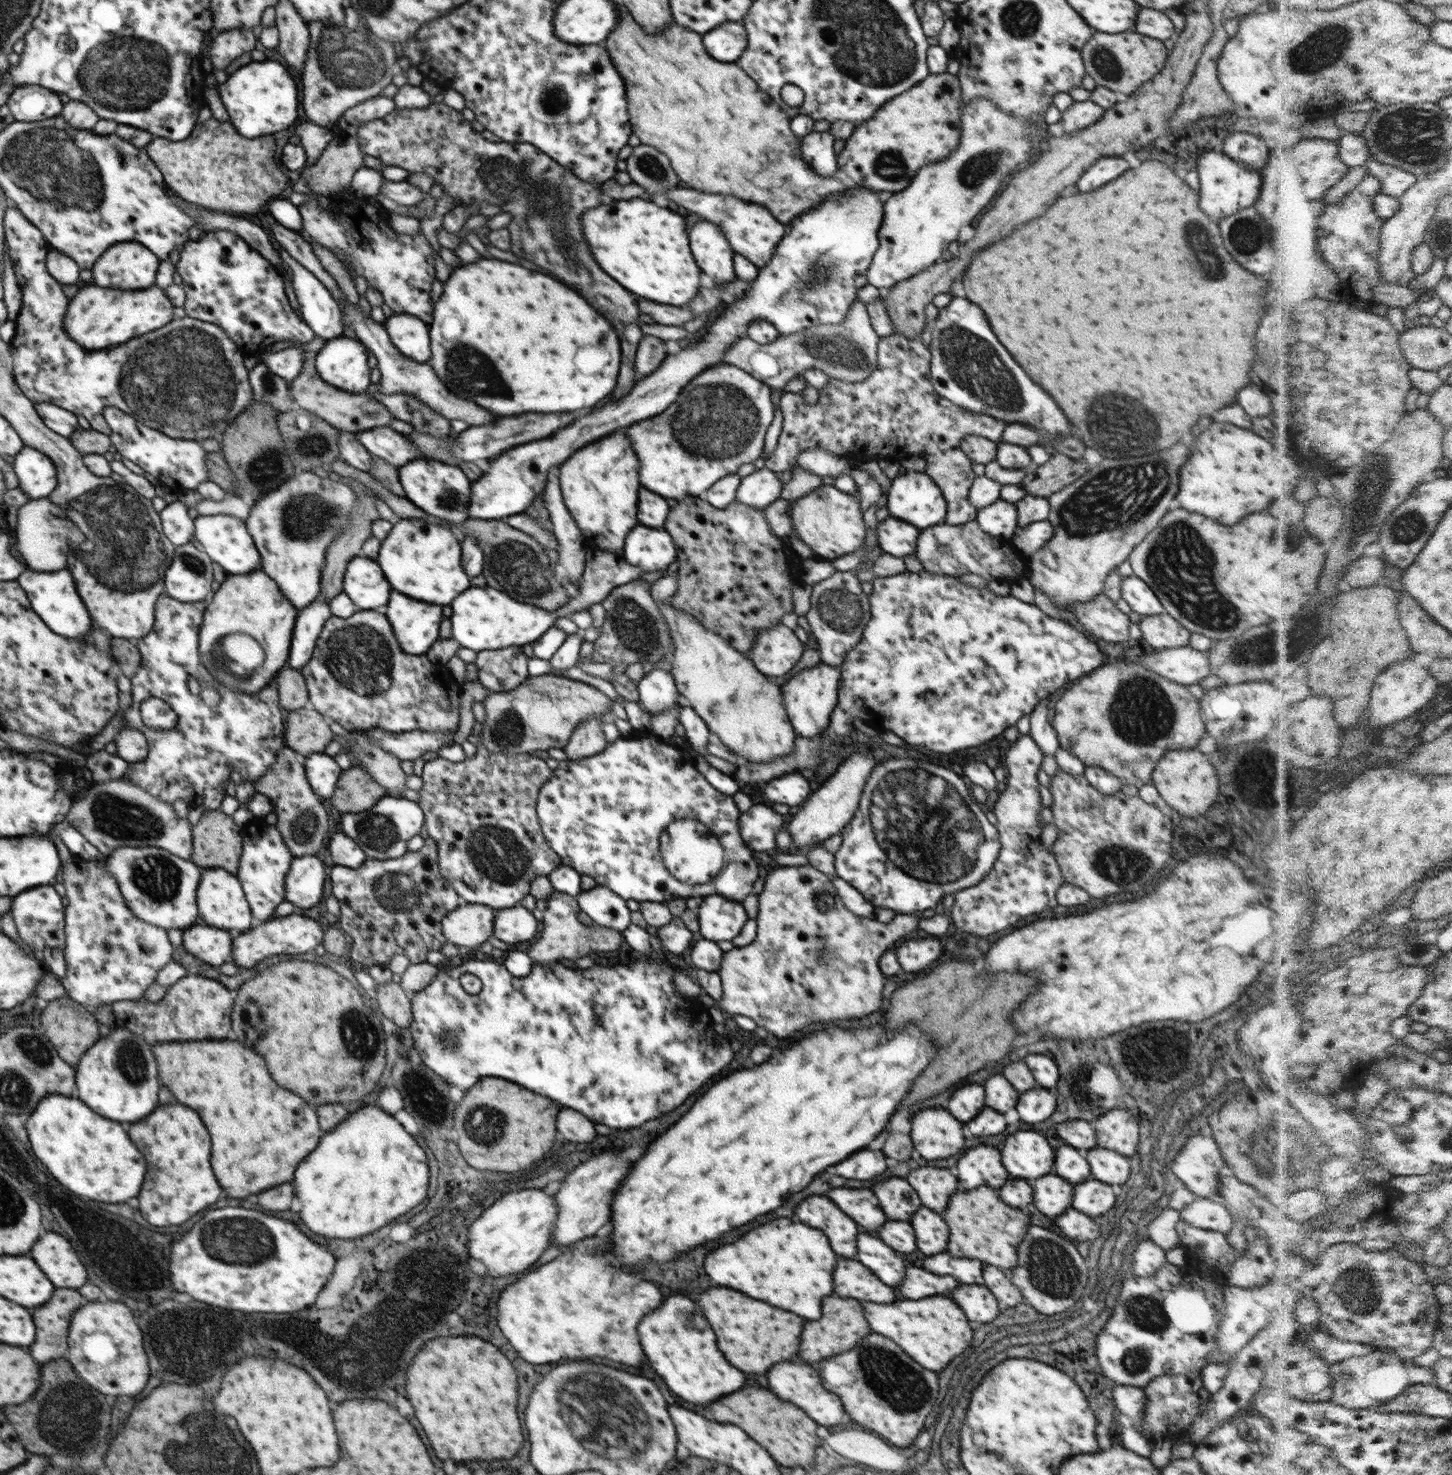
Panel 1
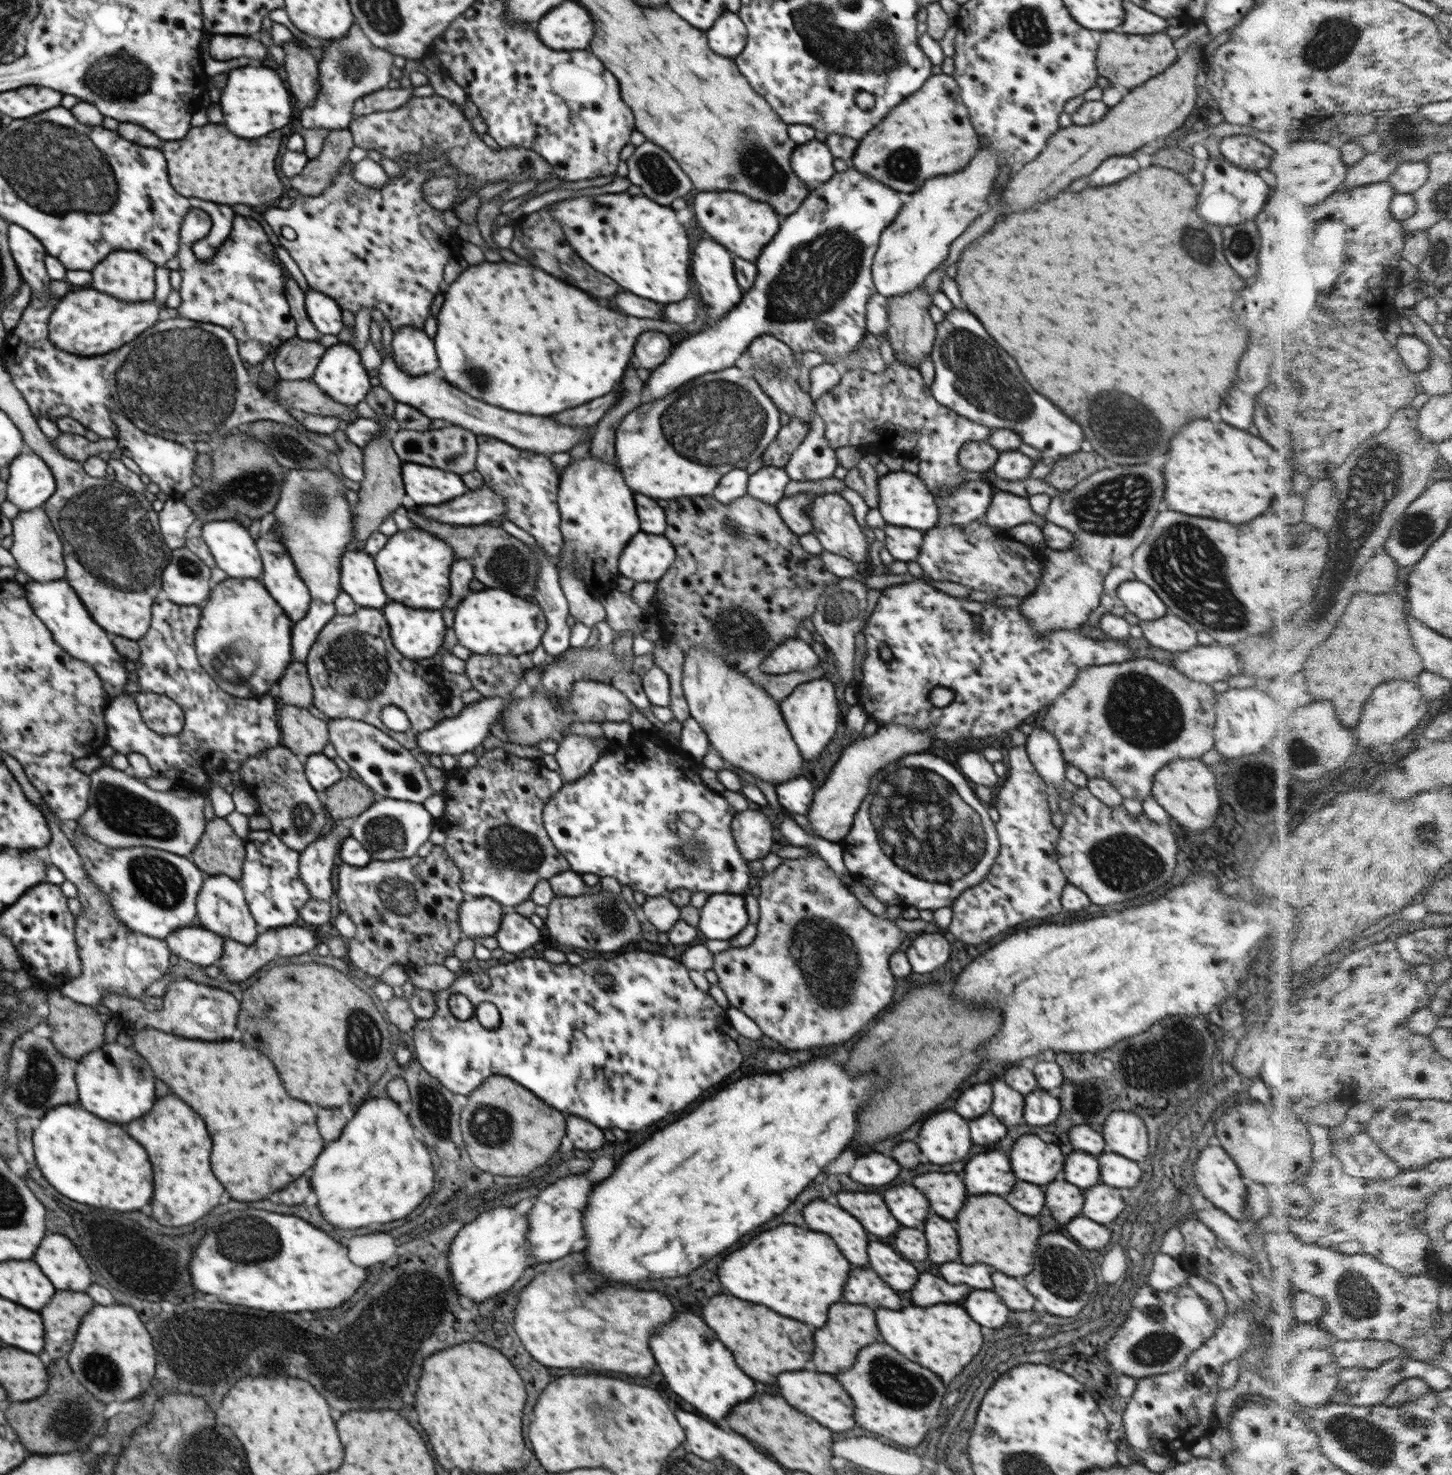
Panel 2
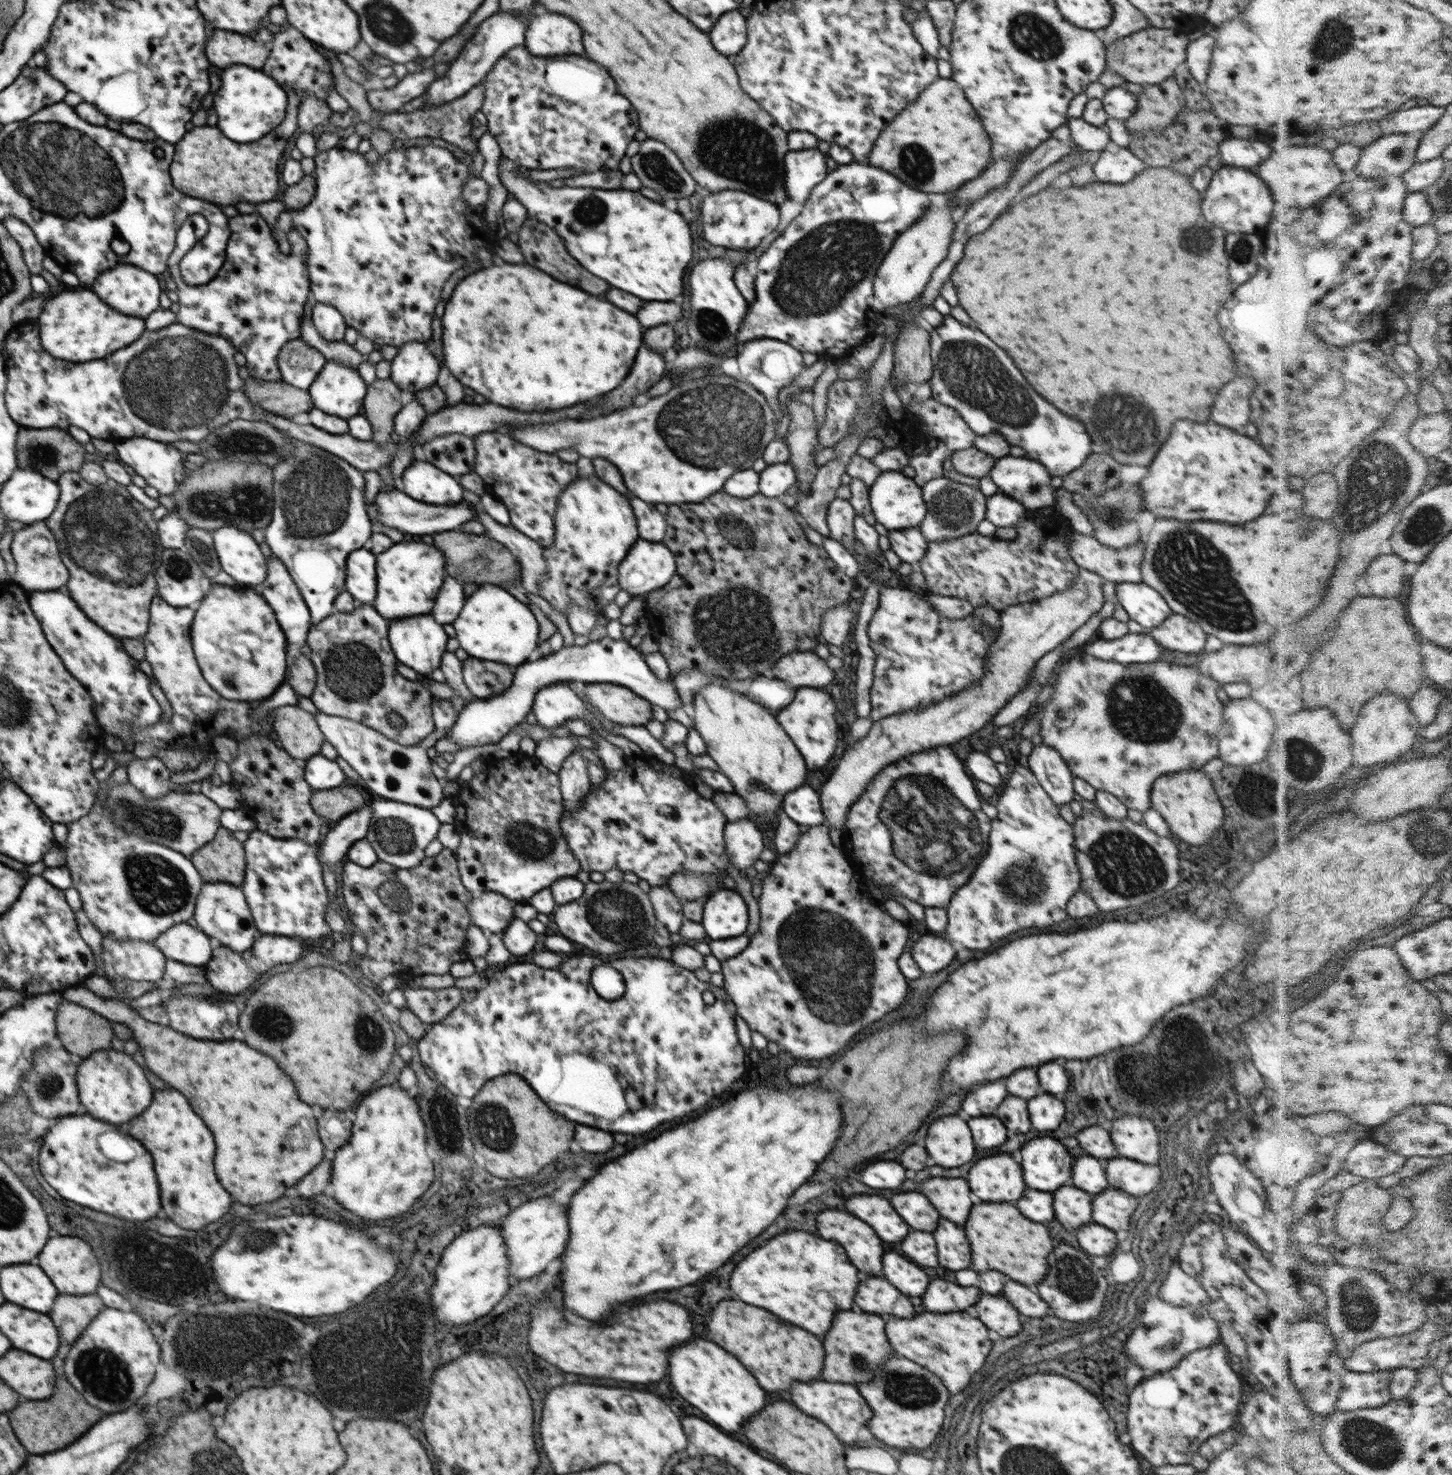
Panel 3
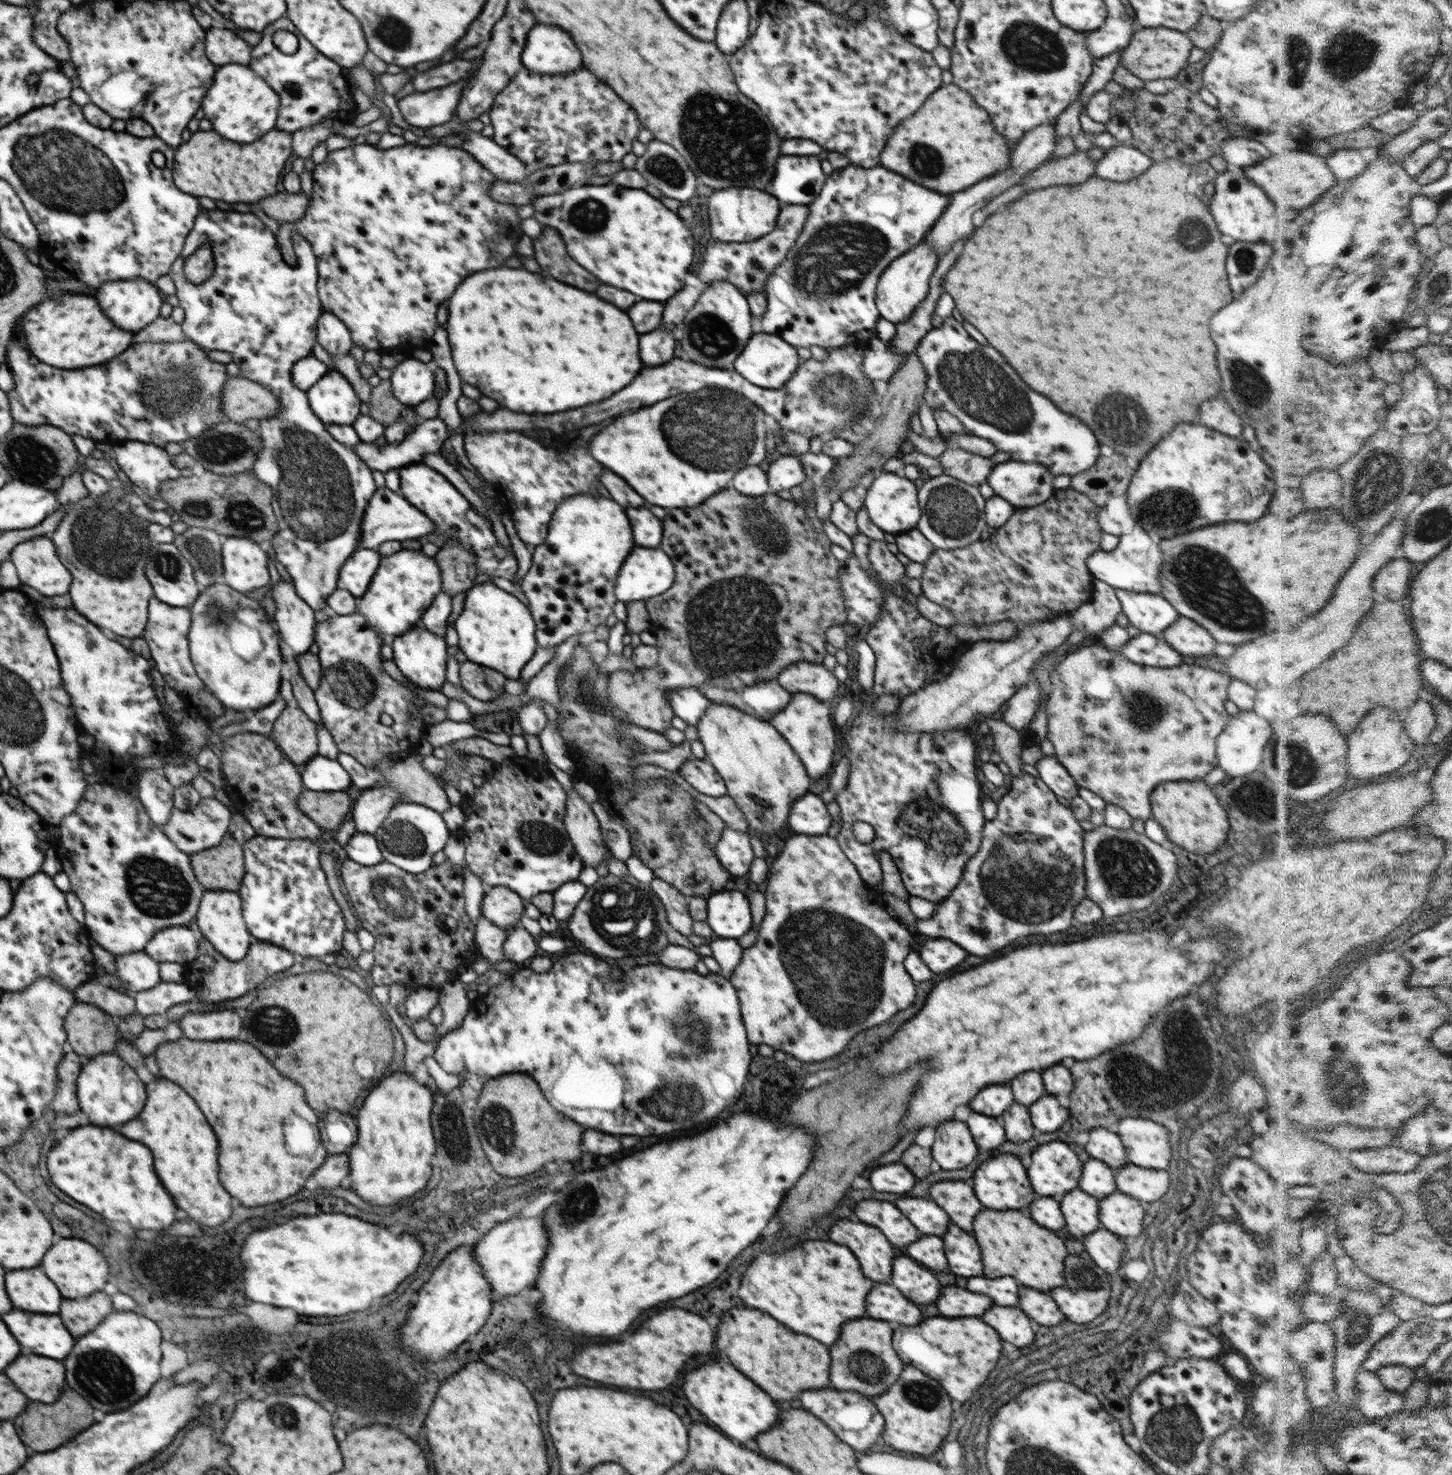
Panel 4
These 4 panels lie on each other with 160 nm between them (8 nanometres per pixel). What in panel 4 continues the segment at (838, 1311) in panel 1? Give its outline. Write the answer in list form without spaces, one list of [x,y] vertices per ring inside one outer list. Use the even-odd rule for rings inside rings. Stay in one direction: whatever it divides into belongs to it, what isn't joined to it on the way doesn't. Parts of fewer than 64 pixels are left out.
[[[860,1318],[850,1320],[842,1326],[838,1342],[830,1348],[832,1366],[830,1366],[830,1382],[834,1388],[854,1391],[865,1397],[884,1394],[896,1382],[906,1364],[900,1360],[898,1353],[892,1348],[892,1328],[888,1322]]]

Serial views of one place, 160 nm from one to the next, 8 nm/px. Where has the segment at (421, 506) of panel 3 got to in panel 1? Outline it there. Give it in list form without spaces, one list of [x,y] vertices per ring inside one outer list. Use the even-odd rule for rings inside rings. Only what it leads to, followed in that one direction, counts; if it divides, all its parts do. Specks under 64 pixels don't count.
[[[848,189],[846,193],[828,197],[826,201],[820,202],[820,206],[812,208],[808,214],[802,214],[800,218],[796,218],[796,222],[792,222],[792,226],[790,226],[794,230],[787,232],[786,236],[778,242],[770,262],[761,268],[757,278],[750,282],[750,290],[746,292],[746,296],[730,303],[704,336],[700,339],[693,338],[668,353],[662,364],[652,374],[638,380],[632,387],[632,392],[629,392],[624,398],[619,398],[618,402],[606,404],[600,410],[580,416],[574,424],[558,430],[556,434],[552,434],[544,440],[520,444],[512,450],[508,449],[506,454],[502,452],[494,458],[481,478],[471,484],[469,516],[489,521],[504,520],[505,517],[525,513],[528,506],[532,504],[531,502],[544,492],[547,485],[547,472],[553,465],[561,465],[578,449],[588,445],[588,442],[596,441],[605,435],[610,435],[614,430],[622,430],[635,422],[652,418],[656,414],[664,412],[680,396],[687,383],[699,376],[702,371],[723,364],[725,350],[728,350],[739,339],[738,330],[741,326],[748,326],[760,318],[773,324],[779,334],[792,334],[806,330],[809,326],[842,324],[852,303],[857,302],[858,288],[867,284],[866,270],[873,262],[872,258],[880,245],[878,230],[881,227],[883,216],[883,203],[877,193]]]

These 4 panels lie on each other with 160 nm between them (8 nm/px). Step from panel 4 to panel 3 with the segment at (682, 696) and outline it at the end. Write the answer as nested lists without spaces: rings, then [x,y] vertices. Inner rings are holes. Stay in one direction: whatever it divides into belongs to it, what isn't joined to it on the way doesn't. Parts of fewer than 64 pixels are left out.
[[[606,636],[597,641],[590,641],[585,646],[561,648],[554,654],[537,657],[517,666],[513,671],[512,684],[494,697],[476,699],[468,702],[458,714],[454,726],[440,740],[452,740],[458,750],[470,746],[498,743],[509,731],[526,720],[526,715],[533,707],[535,694],[545,686],[571,680],[578,684],[612,683],[625,686],[663,709],[676,710],[683,706],[675,684],[661,681],[650,669],[644,654],[631,647],[626,640],[611,639]]]

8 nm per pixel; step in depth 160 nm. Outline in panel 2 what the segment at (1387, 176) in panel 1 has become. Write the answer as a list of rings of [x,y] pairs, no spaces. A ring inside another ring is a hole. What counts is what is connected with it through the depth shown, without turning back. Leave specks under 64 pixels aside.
[[[1430,160],[1404,161],[1391,176],[1392,184],[1396,187],[1397,194],[1418,192],[1430,178]]]

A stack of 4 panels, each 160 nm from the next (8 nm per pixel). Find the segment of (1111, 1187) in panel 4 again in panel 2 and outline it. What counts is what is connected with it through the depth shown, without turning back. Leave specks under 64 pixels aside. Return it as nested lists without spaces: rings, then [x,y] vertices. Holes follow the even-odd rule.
[[[1074,1151],[1068,1156],[1062,1176],[1066,1178],[1066,1182],[1070,1182],[1082,1190],[1101,1182],[1100,1166],[1098,1166],[1096,1156],[1088,1153],[1082,1154],[1078,1151]]]

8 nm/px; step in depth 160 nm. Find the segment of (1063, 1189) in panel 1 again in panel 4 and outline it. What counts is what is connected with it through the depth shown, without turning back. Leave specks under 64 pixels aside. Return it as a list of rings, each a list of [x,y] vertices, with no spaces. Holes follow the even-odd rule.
[[[1072,1190],[1068,1192],[1062,1202],[1062,1214],[1066,1218],[1066,1226],[1070,1230],[1070,1234],[1076,1236],[1084,1236],[1084,1234],[1092,1234],[1103,1225],[1099,1220],[1099,1200],[1082,1192],[1082,1190]]]

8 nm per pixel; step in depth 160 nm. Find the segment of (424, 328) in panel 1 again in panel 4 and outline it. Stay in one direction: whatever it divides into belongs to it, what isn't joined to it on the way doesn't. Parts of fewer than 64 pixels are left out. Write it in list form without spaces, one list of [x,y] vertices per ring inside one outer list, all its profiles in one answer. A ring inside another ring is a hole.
[[[406,357],[392,370],[391,387],[393,395],[406,407],[417,406],[433,398],[436,385],[434,366],[419,359]]]

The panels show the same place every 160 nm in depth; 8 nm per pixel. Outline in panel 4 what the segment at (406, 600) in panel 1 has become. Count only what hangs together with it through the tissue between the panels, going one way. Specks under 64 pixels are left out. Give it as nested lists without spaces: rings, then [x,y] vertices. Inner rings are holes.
[[[417,624],[408,632],[395,636],[389,640],[393,646],[393,661],[397,664],[402,674],[405,674],[411,682],[426,690],[441,690],[442,685],[447,682],[446,669],[448,645],[444,637],[434,634],[432,631]]]

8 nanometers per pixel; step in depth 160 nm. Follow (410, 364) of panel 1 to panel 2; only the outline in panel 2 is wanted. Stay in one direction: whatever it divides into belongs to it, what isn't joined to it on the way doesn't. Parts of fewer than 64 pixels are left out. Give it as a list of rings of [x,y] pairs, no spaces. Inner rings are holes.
[[[383,346],[378,352],[383,358],[380,370],[378,370],[378,378],[382,386],[397,401],[417,408],[428,418],[442,419],[448,421],[450,425],[469,430],[475,436],[494,437],[516,448],[547,456],[558,452],[568,453],[571,448],[585,441],[586,428],[572,428],[572,426],[558,424],[552,418],[538,418],[538,416],[528,416],[528,414],[516,414],[510,410],[500,410],[496,406],[490,406],[486,402],[480,402],[464,394],[462,390],[450,384],[445,378],[436,376],[434,372],[420,375],[420,377],[408,375],[400,369],[393,358],[393,353],[385,357]]]

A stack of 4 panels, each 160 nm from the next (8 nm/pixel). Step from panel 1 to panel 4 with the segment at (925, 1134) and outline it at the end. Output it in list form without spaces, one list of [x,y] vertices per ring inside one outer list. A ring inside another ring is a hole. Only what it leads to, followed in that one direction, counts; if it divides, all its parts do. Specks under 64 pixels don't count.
[[[952,1120],[936,1128],[932,1156],[942,1166],[942,1170],[966,1168],[976,1158],[976,1154],[978,1145],[968,1134],[968,1126],[964,1122]]]

